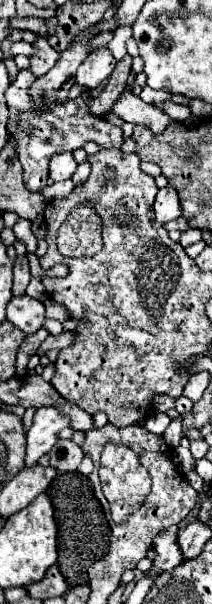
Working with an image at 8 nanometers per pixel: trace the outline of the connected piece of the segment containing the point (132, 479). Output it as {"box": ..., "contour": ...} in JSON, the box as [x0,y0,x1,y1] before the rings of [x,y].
{"box":[99,442,151,524],"contour":[[[107,442],[101,452],[99,480],[101,480],[103,494],[111,504],[111,516],[117,524],[123,524],[127,520],[127,516],[137,512],[137,508],[141,508],[147,494],[151,492],[151,478],[149,478],[147,468],[139,462],[139,456],[131,448],[117,446],[113,442]]]}

